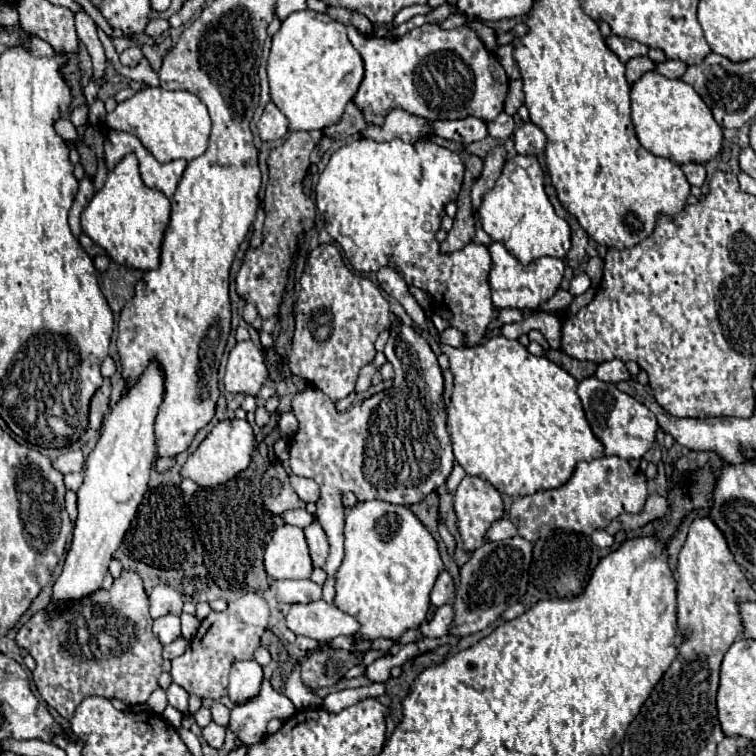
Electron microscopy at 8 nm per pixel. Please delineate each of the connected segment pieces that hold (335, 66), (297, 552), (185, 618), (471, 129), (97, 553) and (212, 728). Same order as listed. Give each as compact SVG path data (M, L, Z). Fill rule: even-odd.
M310 9L288 15L272 35L268 55L270 99L288 117L290 131L324 129L342 117L342 109L362 81L362 57L350 45L346 27L326 13Z
M294 525L278 527L264 551L264 567L272 579L308 579L312 561L304 531Z
M182 613L180 621L182 621L182 635L186 639L192 639L194 633L198 631L198 627L200 627L200 621L194 615L188 615L188 613Z
M466 117L466 119L456 119L456 121L434 121L432 129L438 137L456 141L460 145L480 141L488 135L486 123L478 117Z
M150 361L140 379L124 389L112 405L100 439L86 459L84 483L78 489L78 521L74 525L72 547L66 555L64 569L54 583L54 605L86 597L102 587L108 563L130 529L132 517L146 493L152 463L156 457L154 419L164 399L164 375L158 363Z
M210 723L208 727L202 729L204 741L206 741L210 747L214 747L214 749L220 749L220 747L222 747L224 735L226 735L226 729L220 727L220 725L214 725L214 723Z

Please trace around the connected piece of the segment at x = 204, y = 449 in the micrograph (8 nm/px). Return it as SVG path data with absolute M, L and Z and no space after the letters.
M240 419L218 421L210 431L210 435L186 459L186 463L180 469L180 475L192 479L200 487L214 487L244 471L252 461L252 451L254 451L254 431L248 421L240 421Z

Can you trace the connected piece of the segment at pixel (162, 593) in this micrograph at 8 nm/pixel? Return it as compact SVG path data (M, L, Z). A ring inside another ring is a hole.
M158 585L150 593L150 615L156 619L168 613L182 613L182 595L176 589L170 589L168 585Z

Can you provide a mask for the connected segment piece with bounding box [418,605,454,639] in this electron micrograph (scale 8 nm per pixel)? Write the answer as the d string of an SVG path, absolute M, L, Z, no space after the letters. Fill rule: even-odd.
M442 605L436 609L434 617L428 621L428 623L422 623L418 627L418 633L422 637L428 637L428 639L436 639L436 637L444 637L450 629L450 621L454 619L454 611L450 609L450 605Z

